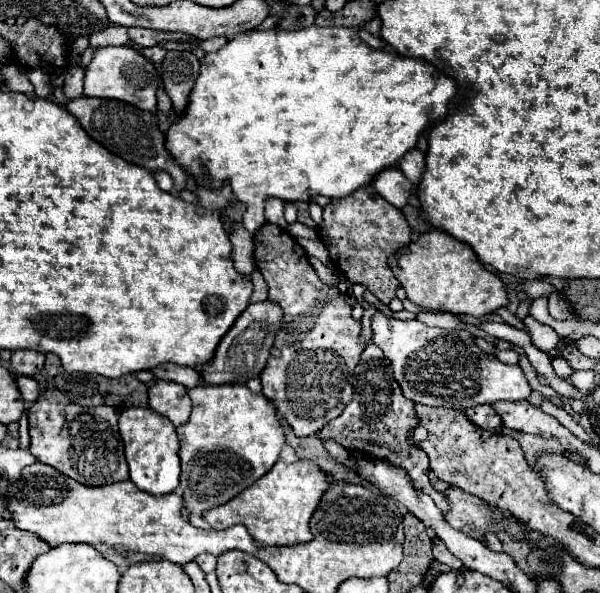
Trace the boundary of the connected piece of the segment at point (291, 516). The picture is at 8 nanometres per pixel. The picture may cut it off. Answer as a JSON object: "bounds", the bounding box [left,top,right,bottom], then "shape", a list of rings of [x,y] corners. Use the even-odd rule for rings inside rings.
{"bounds":[203,461,329,547],"shape":[[[277,461],[267,475],[255,481],[255,485],[247,487],[243,493],[239,493],[239,497],[227,501],[227,505],[209,509],[203,515],[203,519],[213,529],[225,529],[225,527],[233,527],[235,523],[243,523],[259,547],[307,543],[313,539],[309,531],[309,519],[317,509],[319,499],[327,491],[327,487],[329,483],[325,479],[325,473],[319,471],[315,463],[295,461],[287,465],[283,461]]]}

